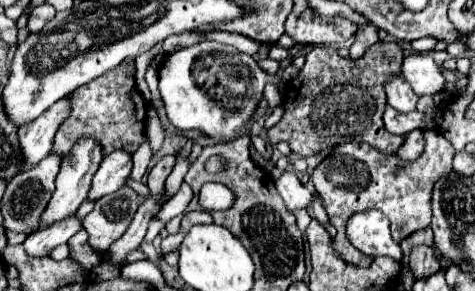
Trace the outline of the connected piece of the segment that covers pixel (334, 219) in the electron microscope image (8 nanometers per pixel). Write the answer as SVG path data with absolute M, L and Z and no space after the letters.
M426 128L426 130L422 130L422 134L424 134L424 150L412 162L400 160L400 158L396 158L396 154L378 152L372 146L344 142L344 144L338 144L314 168L312 182L314 182L314 188L320 196L320 200L322 200L324 210L328 212L330 224L338 230L336 240L334 240L334 248L342 254L344 260L348 260L360 268L368 268L374 262L374 258L352 248L352 244L346 238L348 218L352 218L358 212L380 210L382 214L386 214L390 220L392 238L396 242L402 242L412 232L422 230L430 224L432 188L440 176L444 176L452 170L452 160L454 160L456 150L436 130Z

